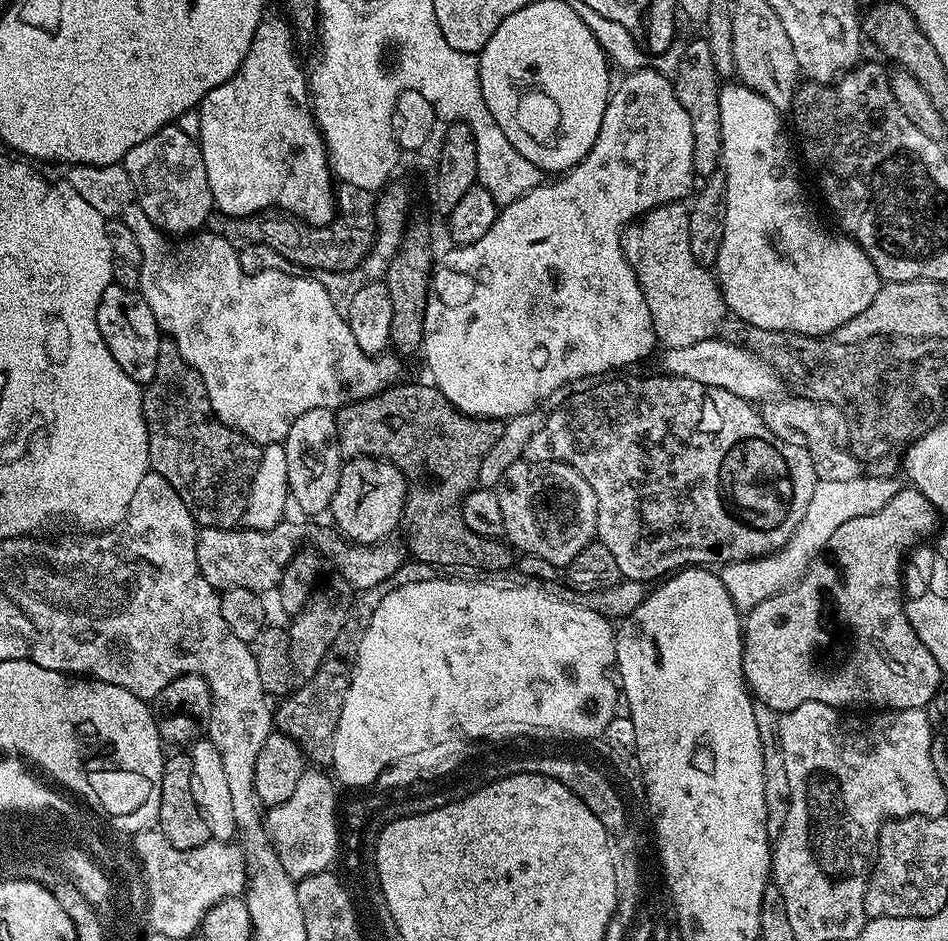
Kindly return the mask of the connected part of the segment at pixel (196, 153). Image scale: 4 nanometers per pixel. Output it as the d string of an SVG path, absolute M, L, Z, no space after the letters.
M175 124L156 131L128 151L122 163L143 213L160 231L172 236L185 236L201 229L211 219L215 204L199 143Z

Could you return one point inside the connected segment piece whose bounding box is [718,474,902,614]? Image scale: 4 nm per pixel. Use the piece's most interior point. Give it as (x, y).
(748, 582)

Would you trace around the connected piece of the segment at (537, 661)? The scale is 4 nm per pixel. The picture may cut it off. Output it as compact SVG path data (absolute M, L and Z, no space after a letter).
M427 580L426 582L410 582L410 586L398 586L378 602L378 610L374 610L374 618L370 618L368 628L364 632L362 642L356 645L356 665L346 690L346 698L342 702L342 714L338 718L338 726L332 743L331 771L341 785L348 788L364 788L375 785L379 772L391 760L391 756L420 751L429 748L437 741L457 738L458 734L483 733L486 728L494 728L496 723L515 721L520 724L545 725L552 730L568 729L568 732L591 735L604 728L605 720L618 712L618 684L608 677L616 663L616 633L611 619L602 614L586 610L585 607L571 605L554 598L544 586L505 586L503 583L485 584L452 580Z

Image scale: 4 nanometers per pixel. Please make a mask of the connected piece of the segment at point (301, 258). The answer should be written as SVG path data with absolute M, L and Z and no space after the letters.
M341 183L339 187L334 192L336 214L329 224L305 224L303 220L287 214L257 214L239 218L219 218L220 220L216 218L211 221L210 228L233 242L270 246L270 250L278 250L278 254L286 258L289 265L297 264L300 267L297 269L311 270L316 274L348 274L359 269L364 257L372 249L372 241L376 239L377 197L358 186Z

